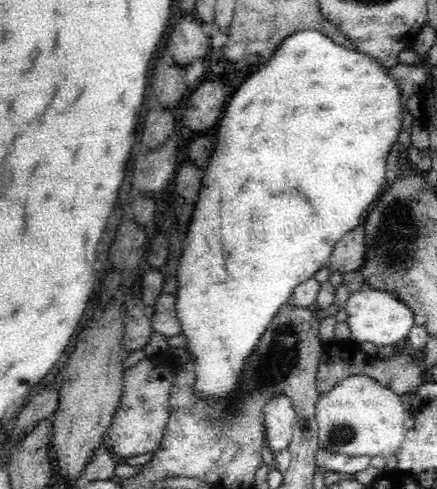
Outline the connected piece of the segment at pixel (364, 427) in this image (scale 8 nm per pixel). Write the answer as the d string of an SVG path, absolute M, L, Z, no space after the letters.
M364 374L348 376L340 380L330 392L322 394L316 402L316 426L318 426L318 450L346 456L380 456L384 460L398 456L402 442L406 440L408 400L394 390L380 386L374 378Z

